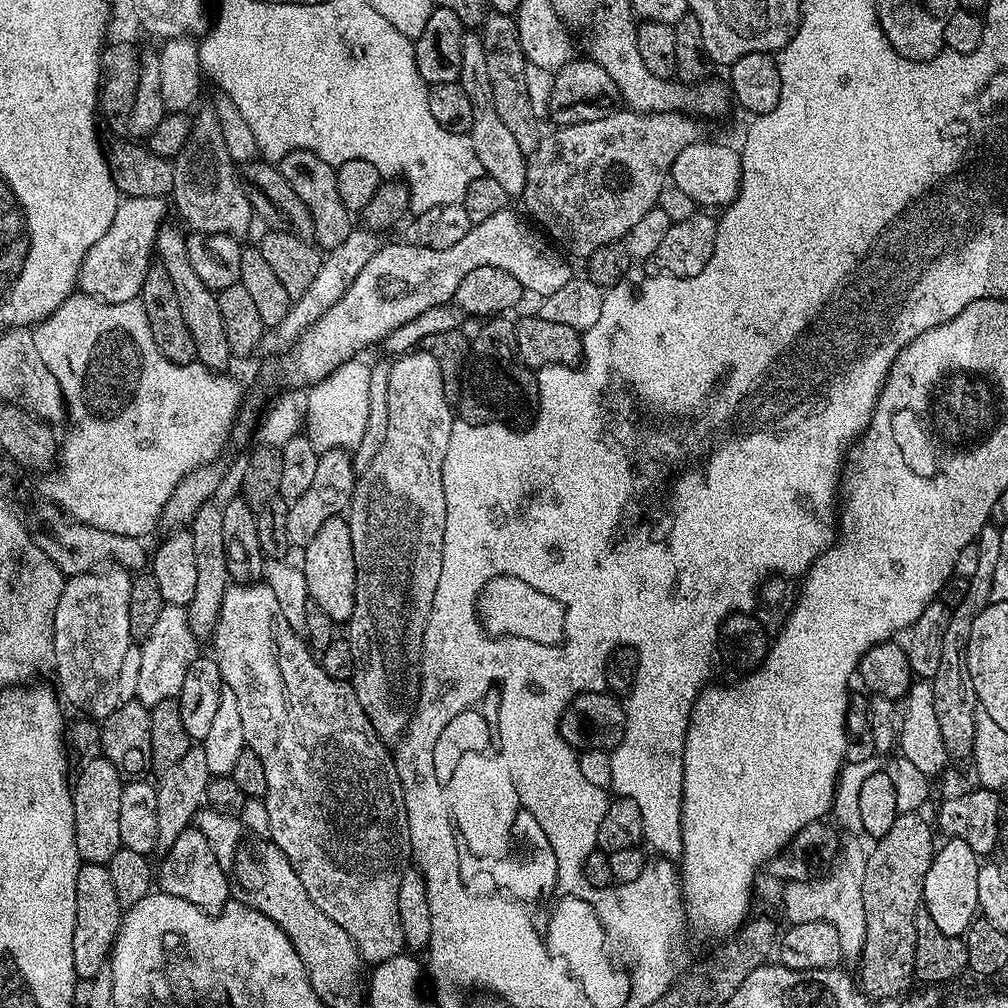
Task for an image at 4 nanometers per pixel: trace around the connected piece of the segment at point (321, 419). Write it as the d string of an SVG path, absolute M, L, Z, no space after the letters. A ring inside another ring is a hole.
M357 358L355 360L347 360L342 366L338 366L338 370L334 370L326 378L322 378L314 385L311 385L306 392L306 403L304 405L304 428L306 429L306 435L310 442L317 449L319 453L329 452L331 448L338 448L341 450L355 450L358 446L358 442L362 442L362 430L366 430L366 410L368 409L368 403L370 402L370 374L372 373L371 367L366 363L363 364L363 359Z

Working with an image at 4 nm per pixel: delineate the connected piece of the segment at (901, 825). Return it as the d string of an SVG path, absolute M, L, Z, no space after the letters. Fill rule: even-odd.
M902 812L897 816L894 826L888 833L875 841L873 852L867 853L866 878L862 882L862 906L866 910L866 938L864 952L860 955L858 967L858 984L860 988L879 1000L898 1000L907 996L913 987L912 980L916 976L916 917L921 915L924 898L924 879L930 870L934 845L932 846L931 823L923 820L920 812Z

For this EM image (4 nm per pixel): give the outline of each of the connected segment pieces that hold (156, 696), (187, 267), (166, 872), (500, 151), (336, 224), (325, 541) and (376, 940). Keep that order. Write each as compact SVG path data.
M165 604L162 614L158 614L154 630L150 630L150 638L146 638L139 647L142 666L139 667L135 699L150 710L158 702L177 699L182 690L182 682L186 678L186 670L190 670L190 662L194 662L198 655L198 641L190 630L187 607Z
M171 222L160 225L156 239L155 255L158 262L170 274L170 282L174 285L174 294L178 297L178 306L182 306L182 318L186 318L186 327L190 329L190 338L194 338L196 358L209 370L224 370L228 360L233 359L230 342L226 342L226 326L222 326L222 313L218 311L216 293L198 278L194 265L190 262L190 250L186 250L188 241L183 227L175 228Z
M194 826L182 830L174 841L174 846L158 864L159 891L170 894L174 898L182 898L190 902L190 906L198 906L198 910L215 914L227 906L230 899L230 881L228 873L220 867L216 857L216 849L208 841L208 836L202 834Z
M465 35L462 42L462 70L458 81L462 90L466 90L466 98L474 106L474 122L470 139L474 146L474 154L478 154L483 175L494 178L499 182L502 190L506 190L509 198L523 197L526 190L526 170L528 169L528 156L518 150L518 142L514 142L514 134L502 123L502 118L494 110L494 98L490 90L490 77L486 67L486 50L484 41L479 35Z
M296 150L278 162L282 178L290 182L290 190L306 202L306 210L310 210L312 219L311 239L321 249L331 250L345 242L354 229L353 213L346 206L342 206L342 197L338 195L338 182L336 181L336 168L327 164L318 154L310 150Z
M343 515L327 520L318 529L318 534L302 549L304 564L302 571L308 587L308 599L318 602L326 614L330 614L333 624L347 625L354 614L354 590L356 571L354 570L354 542L350 542L350 526Z
M266 582L251 584L229 583L220 603L220 613L216 629L210 637L211 655L218 662L218 670L222 670L225 685L234 694L238 694L238 711L242 714L242 734L247 747L262 758L262 767L266 770L266 794L262 797L266 806L266 814L270 814L270 826L267 835L286 854L290 866L302 878L302 886L306 886L306 894L314 898L314 906L326 914L326 918L334 918L346 934L356 943L356 949L369 965L385 964L390 958L401 955L405 951L402 922L398 918L398 886L402 886L402 878L410 861L413 859L410 842L410 826L408 825L409 804L404 800L402 782L398 778L396 761L389 745L381 740L380 735L370 726L370 718L366 718L366 710L362 710L362 702L358 702L356 692L347 680L335 680L322 670L319 659L308 647L305 639L293 630L290 622L286 622L286 614L282 614L282 606L278 598L274 598L274 590Z

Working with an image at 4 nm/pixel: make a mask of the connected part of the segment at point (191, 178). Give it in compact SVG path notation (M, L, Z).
M211 107L202 108L195 113L192 133L186 146L182 146L174 158L174 186L170 200L191 231L240 238L254 221L254 213L244 193L238 165L230 158L230 150L226 150L226 138L222 138L222 122L218 122Z

